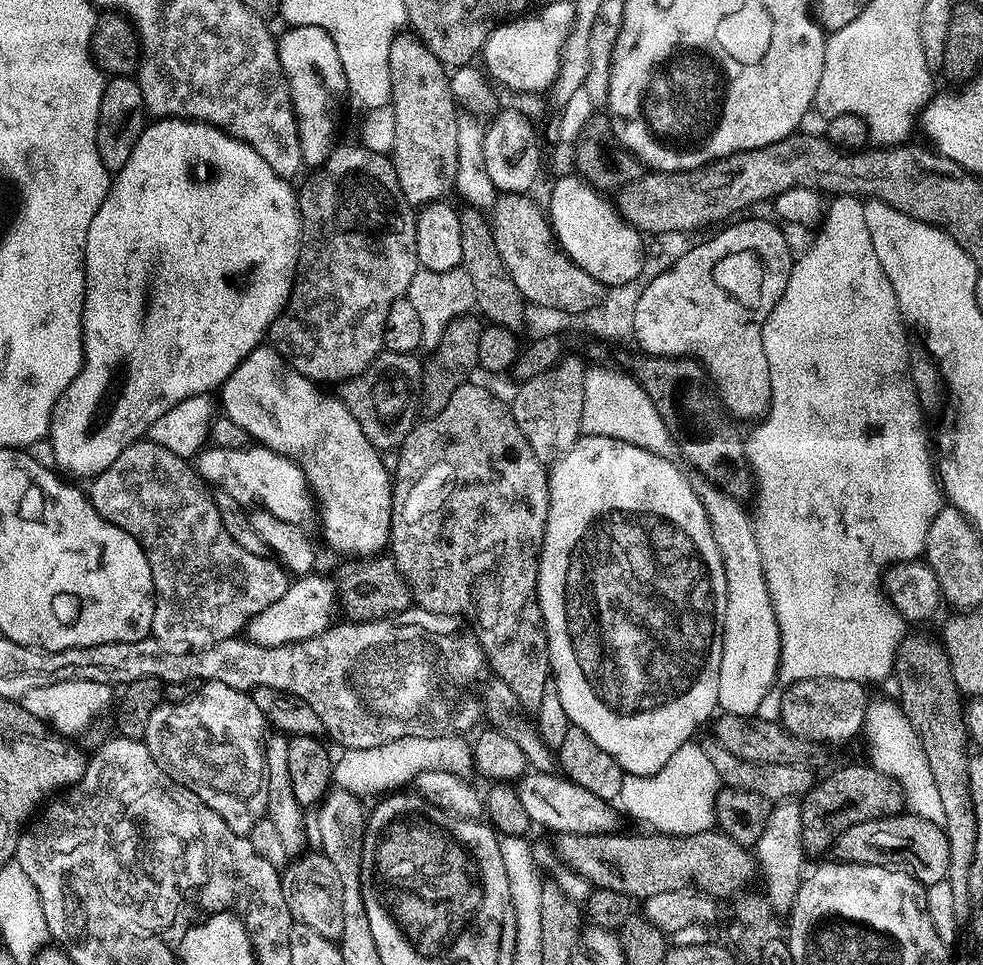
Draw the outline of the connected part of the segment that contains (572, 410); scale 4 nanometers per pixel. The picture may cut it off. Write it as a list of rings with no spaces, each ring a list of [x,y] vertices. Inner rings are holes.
[[[565,355],[552,368],[531,376],[519,385],[510,407],[522,434],[535,452],[559,454],[574,446],[582,433],[582,398],[584,397],[584,373],[586,364],[576,356]]]

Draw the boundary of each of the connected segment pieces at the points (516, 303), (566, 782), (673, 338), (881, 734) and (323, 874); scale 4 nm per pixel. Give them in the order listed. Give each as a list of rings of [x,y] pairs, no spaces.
[[[468,206],[460,212],[460,226],[462,267],[466,274],[470,274],[470,282],[474,282],[479,315],[489,324],[497,324],[513,330],[523,329],[526,301],[520,295],[518,286],[514,286],[514,278],[510,278],[510,270],[506,270],[506,262],[502,262],[498,254],[498,246],[494,246],[494,234],[489,217],[481,209]]]
[[[529,771],[520,778],[516,789],[529,821],[550,829],[550,832],[596,834],[613,833],[617,829],[620,819],[617,809],[563,775]]]
[[[739,220],[721,227],[717,236],[701,244],[700,241],[693,243],[688,254],[679,258],[678,262],[647,286],[634,309],[632,336],[640,343],[639,351],[649,356],[678,356],[699,360],[718,393],[721,405],[737,421],[756,422],[768,415],[772,401],[770,362],[766,362],[762,330],[770,310],[774,310],[778,298],[782,298],[786,282],[790,282],[794,252],[792,256],[792,248],[784,237],[785,229],[779,223]]]
[[[869,703],[862,736],[863,739],[868,739],[867,759],[872,767],[882,770],[882,774],[894,778],[900,784],[900,789],[904,791],[907,811],[911,815],[943,825],[946,814],[942,811],[942,798],[938,795],[938,786],[934,786],[934,774],[930,774],[924,748],[920,745],[920,734],[908,721],[899,703]]]
[[[315,851],[293,859],[283,869],[286,902],[295,923],[310,926],[310,930],[318,930],[322,938],[339,941],[342,934],[342,882],[338,878],[338,870],[334,870],[334,862],[330,862],[323,851]]]

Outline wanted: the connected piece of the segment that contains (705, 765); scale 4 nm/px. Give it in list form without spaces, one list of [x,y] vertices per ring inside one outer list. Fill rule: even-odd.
[[[689,742],[678,746],[670,762],[666,762],[666,766],[658,770],[658,774],[625,775],[618,801],[623,815],[633,816],[634,819],[649,824],[652,827],[649,829],[665,836],[713,831],[716,824],[716,796],[722,785],[718,770],[714,770],[714,762],[710,762],[704,744],[696,743]]]

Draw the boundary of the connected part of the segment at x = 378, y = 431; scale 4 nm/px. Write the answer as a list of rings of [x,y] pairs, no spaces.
[[[381,351],[362,374],[339,385],[338,399],[354,414],[354,422],[362,426],[362,434],[370,438],[377,450],[399,449],[406,434],[410,434],[413,424],[417,423],[416,403],[422,400],[422,364],[416,358],[411,352]]]

